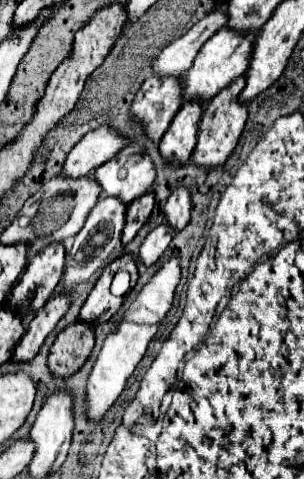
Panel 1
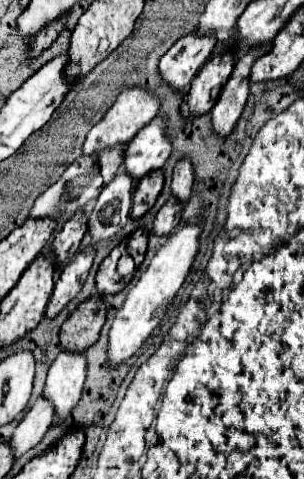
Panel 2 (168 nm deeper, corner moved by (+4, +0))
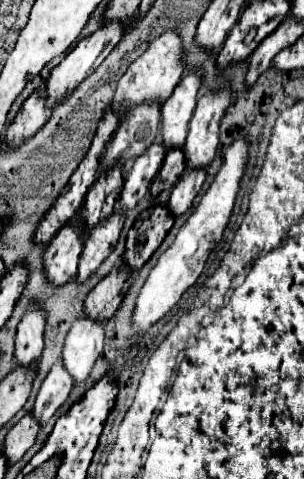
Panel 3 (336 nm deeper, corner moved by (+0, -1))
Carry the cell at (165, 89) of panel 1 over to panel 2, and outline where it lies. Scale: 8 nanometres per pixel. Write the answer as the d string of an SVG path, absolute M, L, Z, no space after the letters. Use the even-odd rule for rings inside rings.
M214 35L182 37L158 63L158 75L176 93L184 91L200 67L208 61L216 45Z

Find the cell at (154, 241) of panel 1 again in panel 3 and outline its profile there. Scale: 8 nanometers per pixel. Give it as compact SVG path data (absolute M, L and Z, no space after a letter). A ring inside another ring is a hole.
M206 168L184 170L178 184L172 188L172 196L170 196L170 202L168 202L168 208L174 216L184 214L192 206L192 200L200 192L204 178L206 178Z

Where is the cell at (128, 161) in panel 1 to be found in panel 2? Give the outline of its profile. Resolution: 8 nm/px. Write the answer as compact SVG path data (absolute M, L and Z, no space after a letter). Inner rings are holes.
M154 117L138 135L128 143L124 151L124 171L132 175L132 181L140 181L148 171L162 169L170 157L170 141L164 137L166 119Z

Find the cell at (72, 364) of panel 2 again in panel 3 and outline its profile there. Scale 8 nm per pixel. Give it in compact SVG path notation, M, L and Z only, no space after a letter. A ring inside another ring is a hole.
M88 316L78 318L68 336L62 352L66 370L74 376L74 382L80 384L88 378L94 362L98 360L104 344L104 324Z

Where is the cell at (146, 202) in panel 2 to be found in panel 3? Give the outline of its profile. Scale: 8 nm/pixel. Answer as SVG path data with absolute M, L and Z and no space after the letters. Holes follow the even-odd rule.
M170 148L166 158L164 158L164 164L162 164L158 176L156 176L156 180L152 182L150 194L158 196L162 190L172 188L178 182L178 178L182 176L184 168L186 168L186 160L184 160L182 148Z

